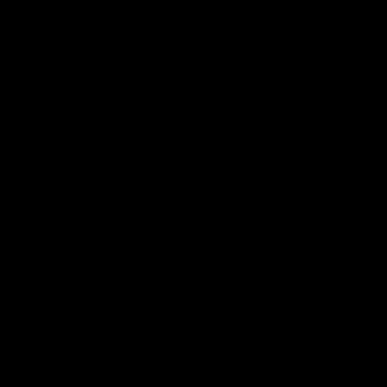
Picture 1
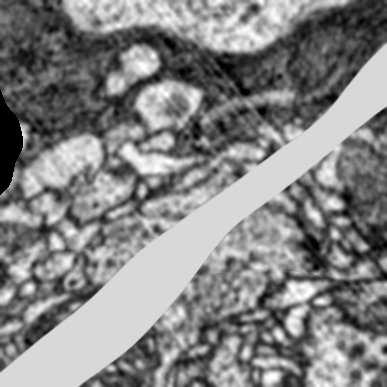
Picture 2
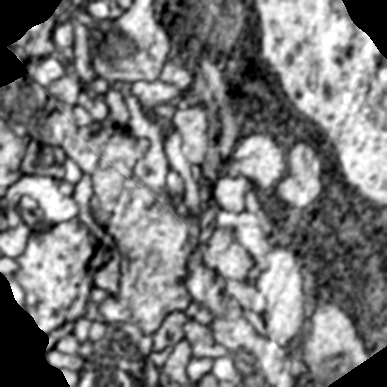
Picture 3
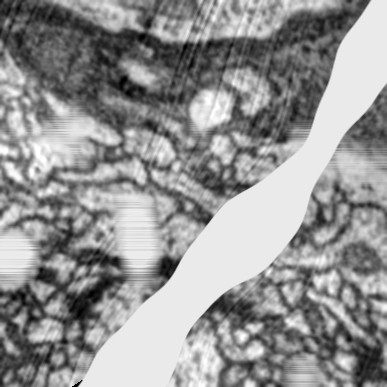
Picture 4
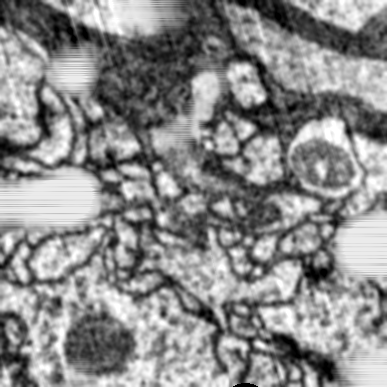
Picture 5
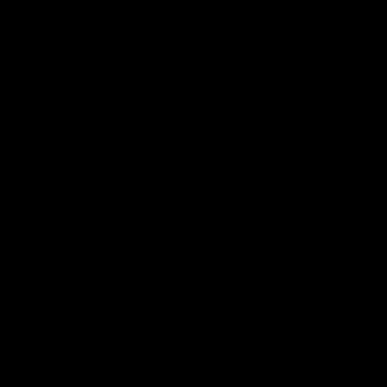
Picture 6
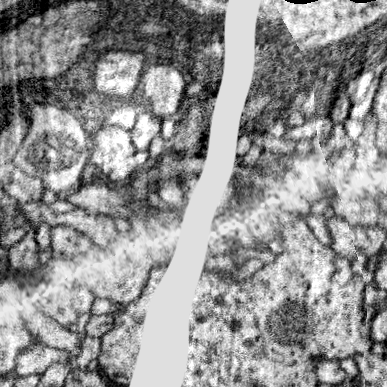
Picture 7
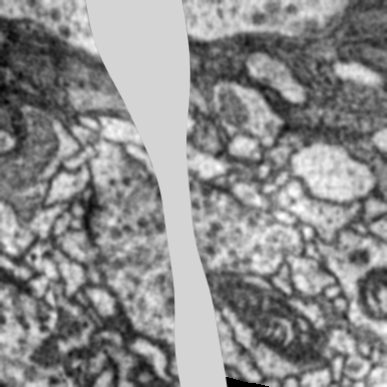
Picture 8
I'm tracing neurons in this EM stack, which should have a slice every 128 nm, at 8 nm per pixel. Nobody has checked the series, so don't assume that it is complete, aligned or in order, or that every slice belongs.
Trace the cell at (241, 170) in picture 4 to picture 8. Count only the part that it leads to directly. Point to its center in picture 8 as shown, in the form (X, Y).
(328, 219)

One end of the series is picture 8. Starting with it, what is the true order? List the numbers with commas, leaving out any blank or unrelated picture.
8, 2, 3, 4, 7, 5

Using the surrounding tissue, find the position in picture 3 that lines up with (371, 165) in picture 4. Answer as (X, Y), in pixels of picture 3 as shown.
(307, 297)

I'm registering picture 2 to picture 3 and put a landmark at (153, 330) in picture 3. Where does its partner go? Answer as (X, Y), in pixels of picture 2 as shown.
(84, 283)

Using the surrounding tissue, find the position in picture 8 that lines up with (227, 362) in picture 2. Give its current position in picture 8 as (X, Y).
(118, 342)

